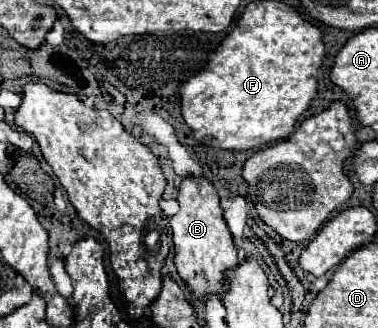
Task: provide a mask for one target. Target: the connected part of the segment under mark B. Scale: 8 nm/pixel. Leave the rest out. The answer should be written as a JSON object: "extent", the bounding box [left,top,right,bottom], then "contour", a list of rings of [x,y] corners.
{"extent":[171,176,237,298],"contour":[[[183,176],[179,184],[177,202],[181,210],[171,216],[173,244],[175,244],[175,266],[181,280],[197,298],[223,292],[223,272],[237,266],[237,248],[219,206],[215,186],[205,176]]]}

